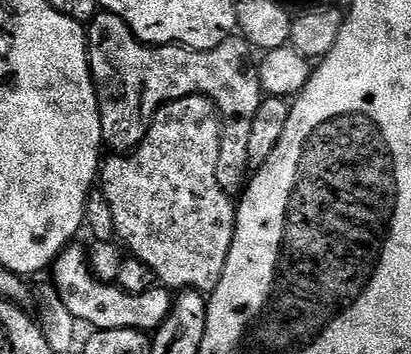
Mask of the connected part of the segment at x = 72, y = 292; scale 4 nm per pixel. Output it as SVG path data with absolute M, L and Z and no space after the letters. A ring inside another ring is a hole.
M78 242L67 244L65 250L55 258L52 265L56 296L71 311L79 325L91 324L90 328L100 331L124 330L153 333L154 329L166 321L170 313L172 292L169 287L155 286L144 294L133 296L130 292L118 287L117 283L105 284L90 273L88 252ZM170 291L170 292L169 292Z

